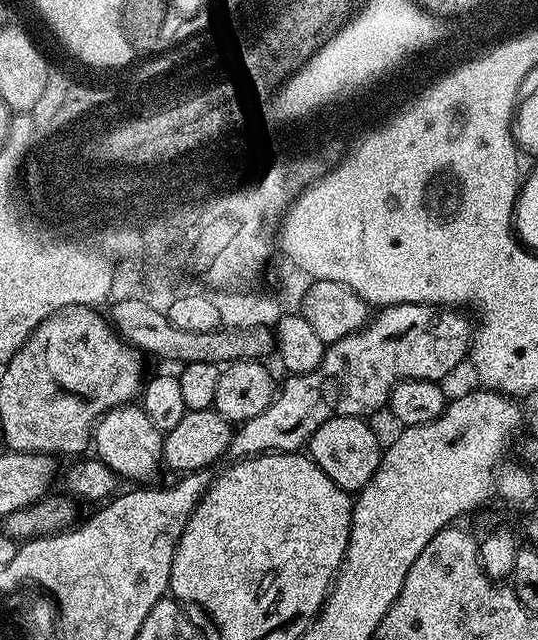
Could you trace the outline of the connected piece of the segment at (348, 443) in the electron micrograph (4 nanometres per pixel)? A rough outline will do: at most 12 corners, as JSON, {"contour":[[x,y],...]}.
{"contour":[[362,417],[317,427],[309,455],[352,495],[379,466],[378,435]]}

